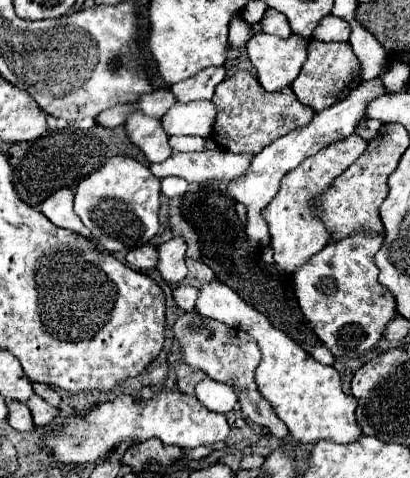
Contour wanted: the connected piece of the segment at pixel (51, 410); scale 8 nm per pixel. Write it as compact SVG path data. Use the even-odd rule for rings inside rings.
M37 395L33 397L31 403L27 403L27 407L31 409L33 421L35 421L37 427L47 427L47 425L57 417L57 413L59 413L59 409L47 405L47 403L45 403L41 397L37 397Z

